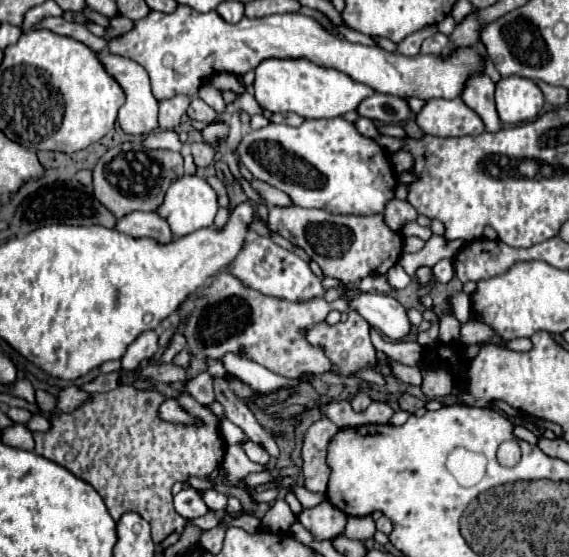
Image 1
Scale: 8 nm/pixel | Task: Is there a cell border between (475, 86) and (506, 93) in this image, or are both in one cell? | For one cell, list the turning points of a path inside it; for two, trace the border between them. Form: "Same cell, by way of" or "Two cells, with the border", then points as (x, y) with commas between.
Two cells, with the border (496, 84), (494, 98), (496, 101), (496, 108), (503, 125)

